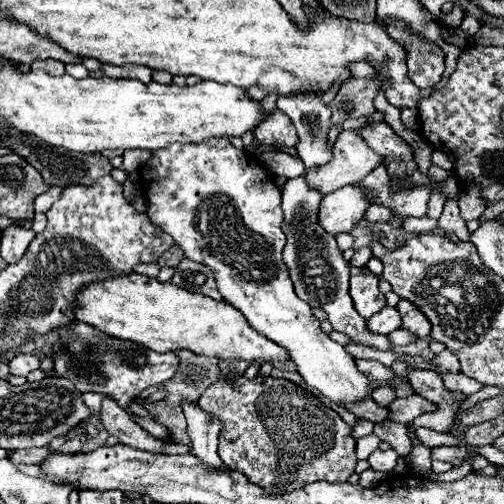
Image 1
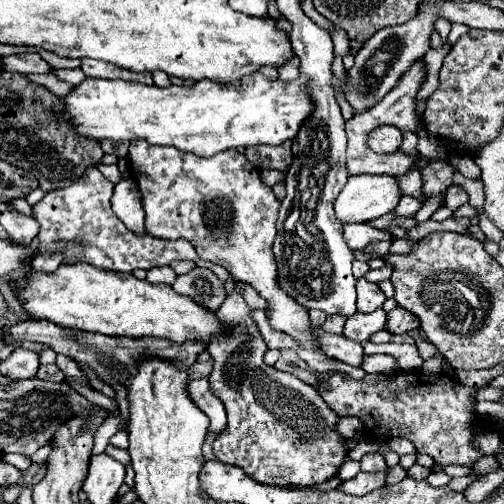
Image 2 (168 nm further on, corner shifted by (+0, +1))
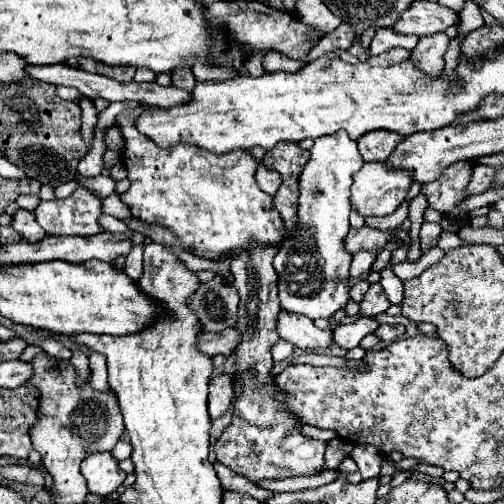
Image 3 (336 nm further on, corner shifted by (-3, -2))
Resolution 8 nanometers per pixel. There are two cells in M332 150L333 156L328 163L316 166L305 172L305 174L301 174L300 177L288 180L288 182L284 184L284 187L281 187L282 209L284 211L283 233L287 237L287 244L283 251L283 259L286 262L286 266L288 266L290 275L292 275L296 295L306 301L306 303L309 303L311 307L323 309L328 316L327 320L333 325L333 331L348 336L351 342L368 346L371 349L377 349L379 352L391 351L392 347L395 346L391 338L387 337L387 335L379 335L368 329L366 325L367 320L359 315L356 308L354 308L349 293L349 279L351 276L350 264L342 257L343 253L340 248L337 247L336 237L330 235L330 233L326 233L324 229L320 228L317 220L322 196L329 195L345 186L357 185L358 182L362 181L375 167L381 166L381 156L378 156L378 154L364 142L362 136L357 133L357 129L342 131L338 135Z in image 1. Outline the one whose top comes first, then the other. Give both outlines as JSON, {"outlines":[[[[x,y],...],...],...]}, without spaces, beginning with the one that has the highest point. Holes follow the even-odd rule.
{"outlines":[[[[357,129],[344,130],[336,139],[333,145],[332,159],[324,165],[316,166],[305,172],[305,184],[315,192],[321,195],[329,195],[345,186],[357,185],[362,181],[368,173],[374,170],[375,167],[381,166],[381,156],[368,146],[362,139],[362,136],[357,133]]],[[[305,174],[288,180],[282,190],[282,209],[284,211],[283,233],[287,237],[283,259],[288,266],[296,295],[311,307],[323,309],[333,331],[348,336],[351,342],[377,349],[379,352],[391,351],[393,342],[387,335],[372,332],[366,325],[367,320],[354,308],[349,293],[350,264],[342,257],[337,247],[336,237],[320,228],[317,220],[322,196],[305,184]]]]}

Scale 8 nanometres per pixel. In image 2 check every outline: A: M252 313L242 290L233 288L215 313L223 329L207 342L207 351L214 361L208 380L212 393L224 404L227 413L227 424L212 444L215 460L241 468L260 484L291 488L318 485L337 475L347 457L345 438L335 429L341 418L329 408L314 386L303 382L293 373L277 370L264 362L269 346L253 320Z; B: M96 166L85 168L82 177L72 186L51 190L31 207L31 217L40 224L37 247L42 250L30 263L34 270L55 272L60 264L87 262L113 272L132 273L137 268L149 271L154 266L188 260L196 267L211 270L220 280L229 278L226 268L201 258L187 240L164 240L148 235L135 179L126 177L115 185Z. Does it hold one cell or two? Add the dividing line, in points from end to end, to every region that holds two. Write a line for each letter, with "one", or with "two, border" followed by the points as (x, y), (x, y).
A: one
B: two, border (114, 184), (110, 196), (111, 209), (131, 231), (137, 234), (145, 233)

